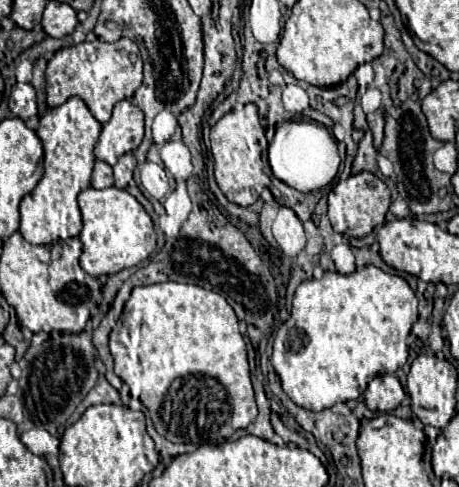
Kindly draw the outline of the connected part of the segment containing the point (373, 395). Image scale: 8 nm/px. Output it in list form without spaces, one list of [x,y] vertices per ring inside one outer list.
[[[381,375],[369,383],[363,399],[373,413],[387,413],[401,405],[401,401],[405,399],[405,391],[395,375]]]

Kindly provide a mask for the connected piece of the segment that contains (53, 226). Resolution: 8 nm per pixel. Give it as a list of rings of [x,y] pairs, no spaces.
[[[71,97],[63,105],[49,109],[37,127],[37,135],[45,149],[45,173],[37,187],[27,193],[21,201],[21,235],[33,245],[47,245],[59,239],[69,239],[81,231],[81,211],[77,195],[91,185],[91,173],[95,165],[93,147],[99,139],[101,123],[91,115],[89,107],[79,99]]]

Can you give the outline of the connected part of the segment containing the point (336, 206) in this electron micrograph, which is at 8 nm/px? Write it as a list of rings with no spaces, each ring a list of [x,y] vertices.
[[[369,171],[351,175],[345,181],[339,181],[329,193],[329,219],[337,233],[349,237],[365,237],[373,231],[375,225],[385,221],[385,213],[391,205],[391,193],[387,185]]]

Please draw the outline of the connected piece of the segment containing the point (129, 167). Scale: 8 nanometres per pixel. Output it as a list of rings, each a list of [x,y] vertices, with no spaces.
[[[125,153],[125,155],[117,161],[117,165],[113,167],[113,173],[115,173],[115,187],[117,187],[117,189],[125,189],[125,187],[129,185],[129,181],[133,179],[135,165],[137,165],[137,161],[135,161],[133,153]]]

